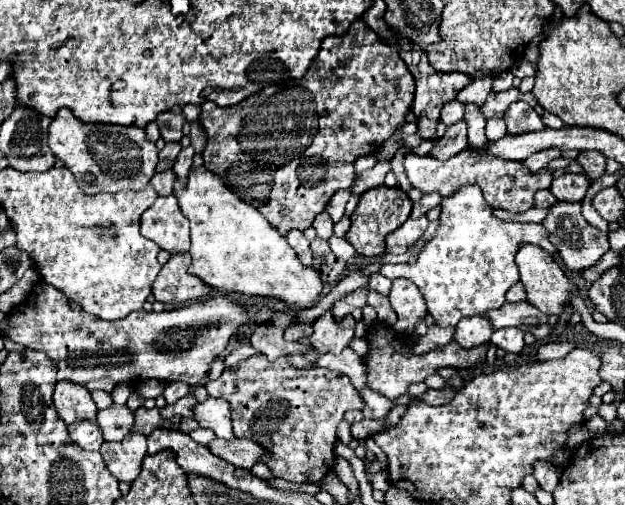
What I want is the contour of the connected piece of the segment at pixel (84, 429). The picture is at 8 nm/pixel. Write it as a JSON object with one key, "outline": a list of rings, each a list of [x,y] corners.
{"outline":[[[77,421],[77,423],[71,423],[69,425],[69,437],[73,439],[73,443],[77,443],[77,445],[89,449],[89,451],[99,451],[99,447],[105,441],[97,421]]]}

